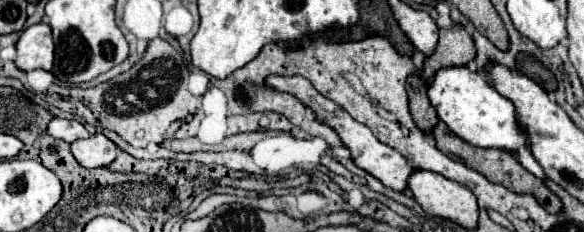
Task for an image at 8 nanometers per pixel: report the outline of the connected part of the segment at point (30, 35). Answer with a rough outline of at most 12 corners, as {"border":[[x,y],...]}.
{"border":[[46,22],[22,30],[16,66],[52,70],[54,40]]}

